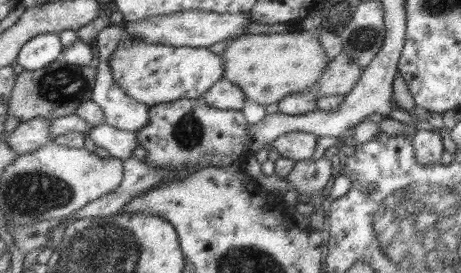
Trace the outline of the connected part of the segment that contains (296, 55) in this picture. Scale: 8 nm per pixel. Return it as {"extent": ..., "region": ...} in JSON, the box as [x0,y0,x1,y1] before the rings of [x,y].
{"extent":[222,29,329,105],"region":[[[320,29],[289,33],[245,33],[229,42],[227,49],[222,53],[224,69],[222,77],[237,85],[246,95],[246,99],[255,101],[259,105],[277,103],[290,93],[305,91],[317,83],[329,63],[325,50],[319,43],[319,34]]]}

